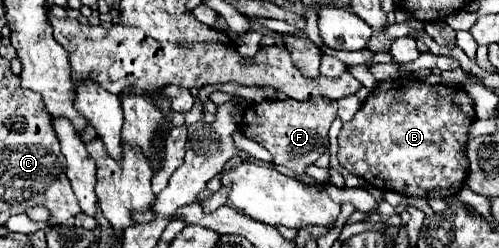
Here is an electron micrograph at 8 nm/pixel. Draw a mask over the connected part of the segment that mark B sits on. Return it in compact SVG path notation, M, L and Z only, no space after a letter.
M412 78L386 80L372 90L354 118L344 122L338 136L338 160L374 188L444 200L464 184L468 158L462 152L474 116L474 102L460 86L450 88Z

